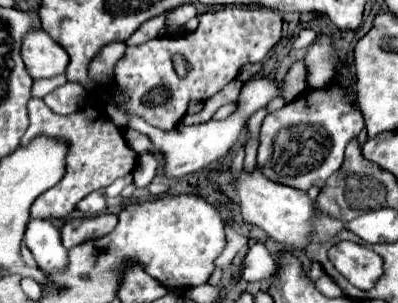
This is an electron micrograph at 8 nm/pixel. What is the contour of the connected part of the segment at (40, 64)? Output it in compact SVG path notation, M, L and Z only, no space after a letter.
M44 30L28 32L22 44L22 60L32 80L52 78L64 74L68 66L68 54L60 48Z

